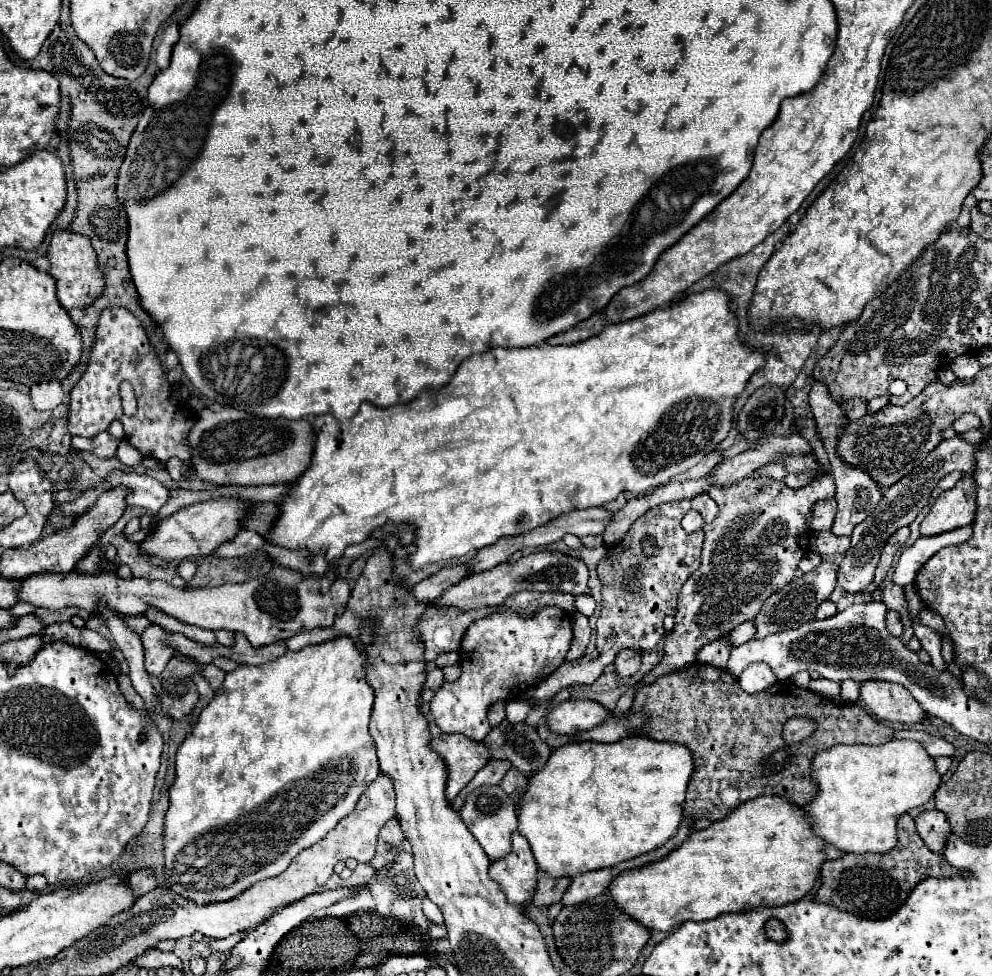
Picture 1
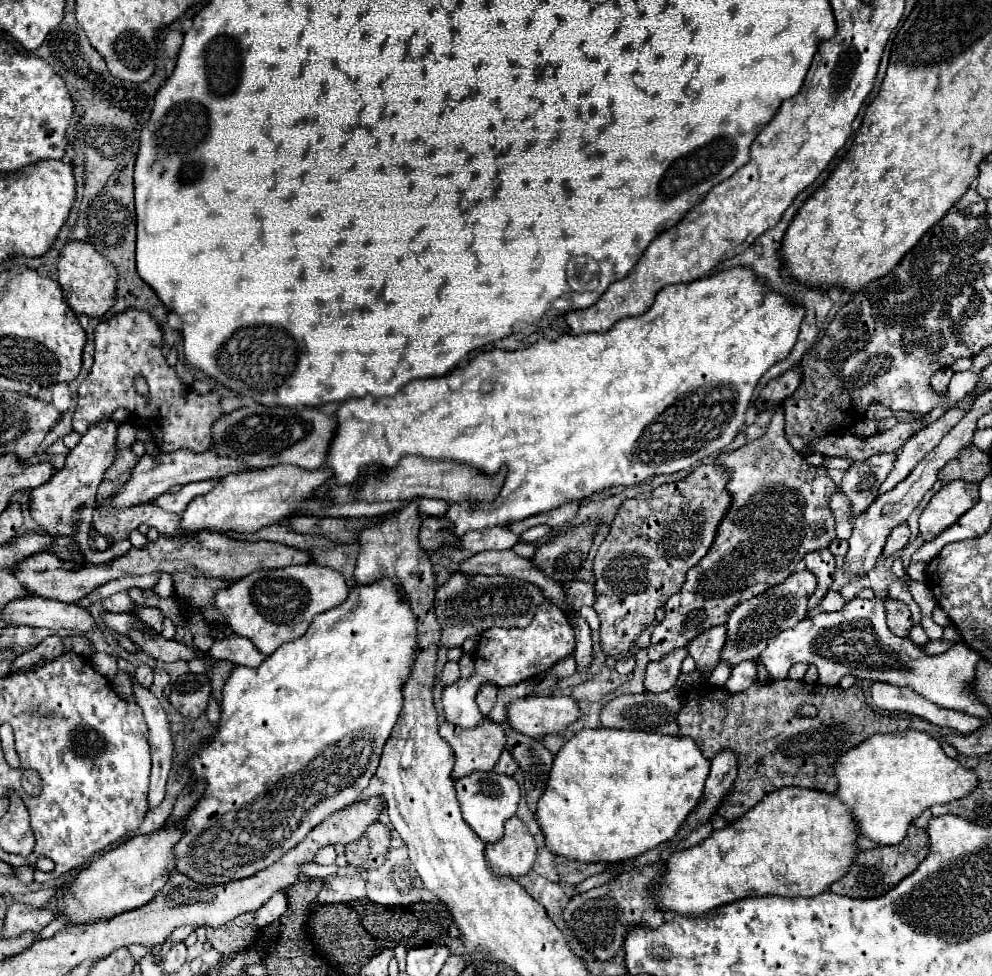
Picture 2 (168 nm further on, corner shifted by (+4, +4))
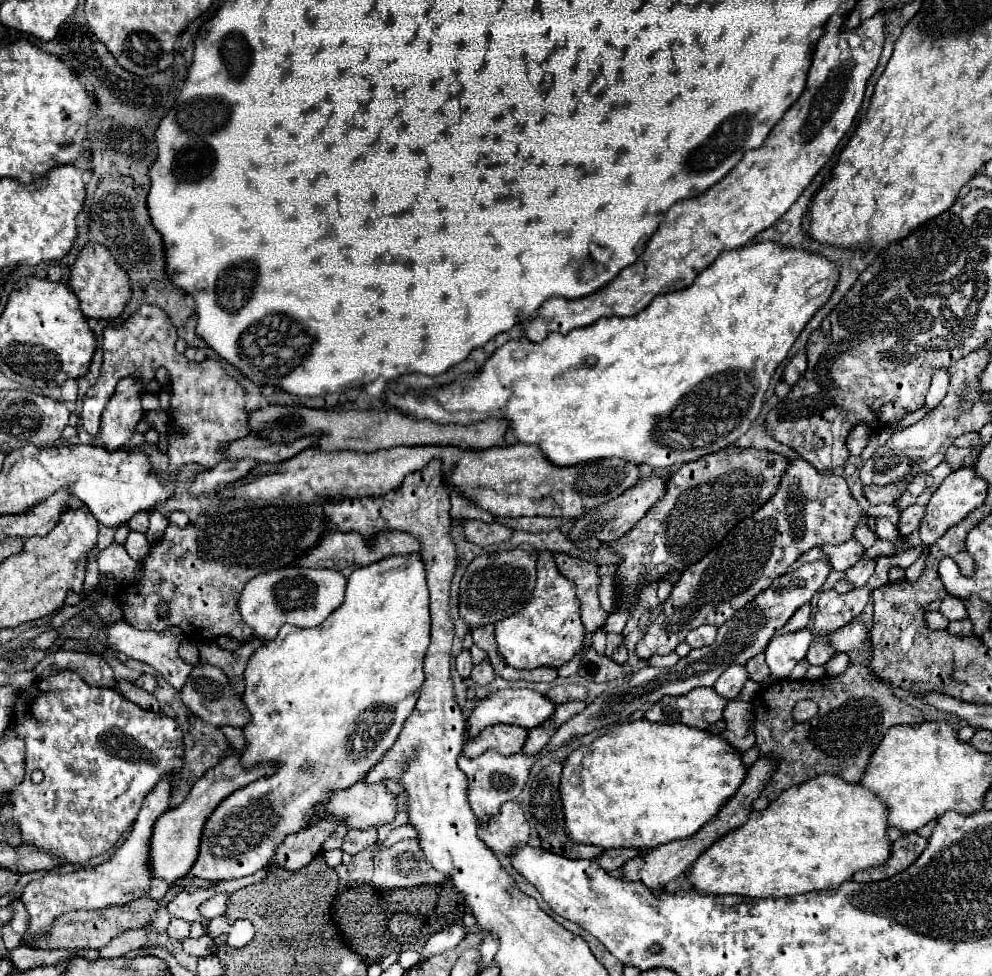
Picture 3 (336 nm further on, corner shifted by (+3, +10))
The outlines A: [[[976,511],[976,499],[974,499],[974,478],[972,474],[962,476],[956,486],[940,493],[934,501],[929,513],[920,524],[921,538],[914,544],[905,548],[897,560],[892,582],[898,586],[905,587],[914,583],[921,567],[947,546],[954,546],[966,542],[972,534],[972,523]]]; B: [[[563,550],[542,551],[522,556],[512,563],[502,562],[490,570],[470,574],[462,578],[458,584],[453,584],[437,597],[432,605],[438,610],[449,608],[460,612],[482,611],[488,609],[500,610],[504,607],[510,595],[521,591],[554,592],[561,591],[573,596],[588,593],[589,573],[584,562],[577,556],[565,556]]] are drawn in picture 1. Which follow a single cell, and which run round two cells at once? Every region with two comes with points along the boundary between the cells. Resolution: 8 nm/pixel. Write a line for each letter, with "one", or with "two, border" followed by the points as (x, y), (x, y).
A: two, border (971, 525), (943, 531), (940, 534), (922, 536)
B: one

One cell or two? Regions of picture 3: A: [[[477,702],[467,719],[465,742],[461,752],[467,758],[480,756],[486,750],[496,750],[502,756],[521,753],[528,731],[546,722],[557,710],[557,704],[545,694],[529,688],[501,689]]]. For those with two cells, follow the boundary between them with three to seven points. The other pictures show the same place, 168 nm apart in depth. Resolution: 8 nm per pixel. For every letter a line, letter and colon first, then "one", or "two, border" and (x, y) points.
A: two, border (529, 730), (521, 725), (495, 723), (483, 727), (474, 736), (466, 734)

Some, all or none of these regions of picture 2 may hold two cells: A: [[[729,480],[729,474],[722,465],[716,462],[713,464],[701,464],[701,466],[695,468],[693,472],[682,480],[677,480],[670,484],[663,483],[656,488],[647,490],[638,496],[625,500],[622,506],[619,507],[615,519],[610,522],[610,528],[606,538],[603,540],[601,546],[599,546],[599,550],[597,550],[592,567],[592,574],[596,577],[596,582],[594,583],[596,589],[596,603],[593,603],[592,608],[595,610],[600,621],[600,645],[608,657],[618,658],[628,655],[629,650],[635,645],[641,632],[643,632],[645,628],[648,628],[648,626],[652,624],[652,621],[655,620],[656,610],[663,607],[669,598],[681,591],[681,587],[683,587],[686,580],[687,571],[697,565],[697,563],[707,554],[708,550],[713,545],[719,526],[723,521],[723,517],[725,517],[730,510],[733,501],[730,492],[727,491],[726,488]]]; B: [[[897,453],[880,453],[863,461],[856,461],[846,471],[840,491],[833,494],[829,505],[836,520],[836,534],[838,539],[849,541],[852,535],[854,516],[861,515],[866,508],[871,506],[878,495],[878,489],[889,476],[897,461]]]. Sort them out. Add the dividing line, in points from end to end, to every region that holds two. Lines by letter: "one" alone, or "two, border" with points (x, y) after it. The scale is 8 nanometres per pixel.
A: one
B: two, border (839, 491), (848, 498), (854, 515)

